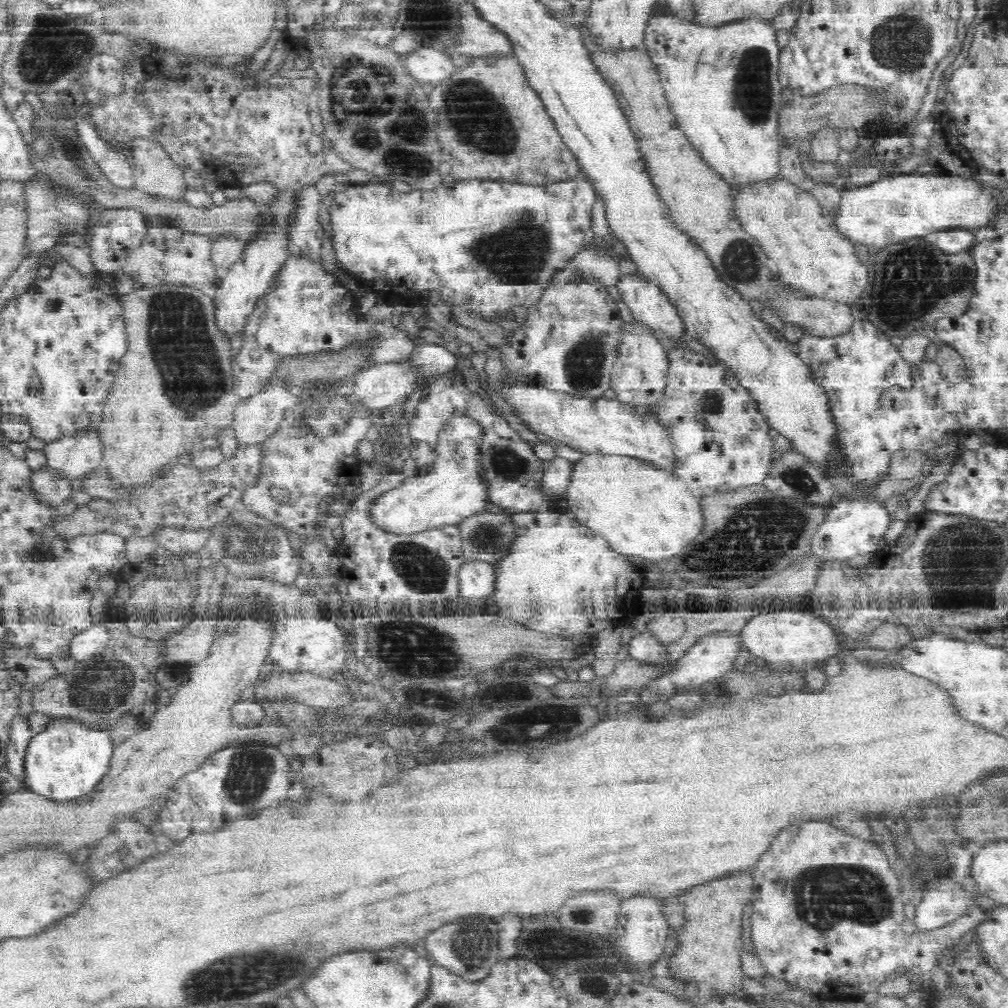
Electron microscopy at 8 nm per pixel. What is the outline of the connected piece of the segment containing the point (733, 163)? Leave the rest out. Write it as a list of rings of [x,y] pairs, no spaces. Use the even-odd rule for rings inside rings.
[[[657,8],[649,20],[643,40],[648,52],[654,54],[652,62],[658,66],[677,126],[712,169],[728,185],[738,186],[738,191],[754,184],[772,184],[782,180],[776,118],[783,104],[783,86],[778,80],[778,52],[781,48],[768,24],[769,21],[762,19],[748,19],[728,26],[700,27],[668,17],[664,10]]]

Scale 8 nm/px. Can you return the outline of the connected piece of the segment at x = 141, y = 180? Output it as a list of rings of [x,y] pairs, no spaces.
[[[134,141],[133,150],[128,154],[130,165],[134,170],[135,189],[144,191],[154,197],[168,198],[174,202],[186,202],[186,193],[188,193],[189,188],[184,181],[184,172],[156,141]]]

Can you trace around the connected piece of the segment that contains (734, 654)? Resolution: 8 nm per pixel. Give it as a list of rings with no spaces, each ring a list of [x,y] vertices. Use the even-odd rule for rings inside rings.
[[[710,632],[695,642],[686,652],[686,655],[678,662],[678,668],[672,672],[664,673],[660,678],[652,680],[647,686],[636,692],[636,701],[641,703],[653,703],[664,701],[682,689],[692,690],[705,683],[718,680],[725,673],[734,669],[734,661],[738,658],[740,650],[744,650],[742,635],[730,634],[730,632]]]

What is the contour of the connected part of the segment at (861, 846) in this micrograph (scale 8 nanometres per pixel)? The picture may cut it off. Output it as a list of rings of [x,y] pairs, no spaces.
[[[806,822],[806,824],[796,824],[790,826],[786,830],[780,832],[780,836],[776,836],[776,840],[772,842],[770,850],[758,860],[758,868],[751,868],[753,873],[753,895],[750,900],[750,918],[752,919],[752,942],[755,946],[755,952],[761,959],[769,974],[774,976],[775,979],[786,979],[793,984],[794,988],[801,988],[804,991],[813,994],[822,994],[822,987],[834,990],[837,996],[843,997],[861,997],[865,992],[877,991],[879,986],[882,986],[888,976],[899,969],[905,969],[913,975],[913,978],[920,978],[926,982],[927,987],[932,985],[932,968],[934,968],[934,954],[940,952],[944,946],[950,946],[952,942],[960,939],[971,928],[976,929],[981,926],[983,922],[989,917],[992,909],[983,907],[972,907],[968,914],[957,918],[954,922],[947,925],[934,928],[933,930],[920,931],[914,937],[909,937],[901,932],[902,922],[907,920],[904,916],[904,907],[906,899],[903,897],[901,882],[890,867],[886,855],[874,842],[863,841],[856,837],[851,837],[843,830],[830,826],[826,822]]]

